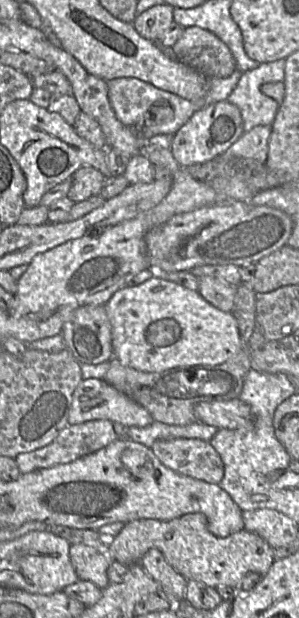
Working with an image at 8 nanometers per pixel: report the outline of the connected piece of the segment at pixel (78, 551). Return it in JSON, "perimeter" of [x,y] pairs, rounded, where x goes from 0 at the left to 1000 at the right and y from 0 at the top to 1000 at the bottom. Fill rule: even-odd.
{"perimeter":[[[358,877],[328,882],[237,882],[231,900],[268,939],[301,940],[338,953],[368,945],[358,921],[381,905]]]}

